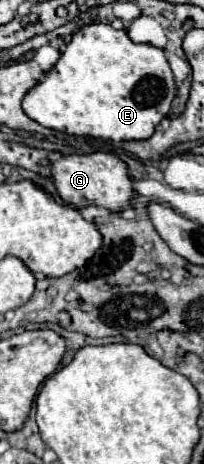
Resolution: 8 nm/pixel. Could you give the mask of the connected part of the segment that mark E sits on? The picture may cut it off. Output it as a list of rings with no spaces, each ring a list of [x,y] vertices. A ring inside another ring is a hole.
[[[92,23],[72,35],[56,65],[22,99],[24,113],[56,131],[108,141],[148,139],[168,115],[176,83],[166,53],[150,43],[132,43],[124,29]]]

